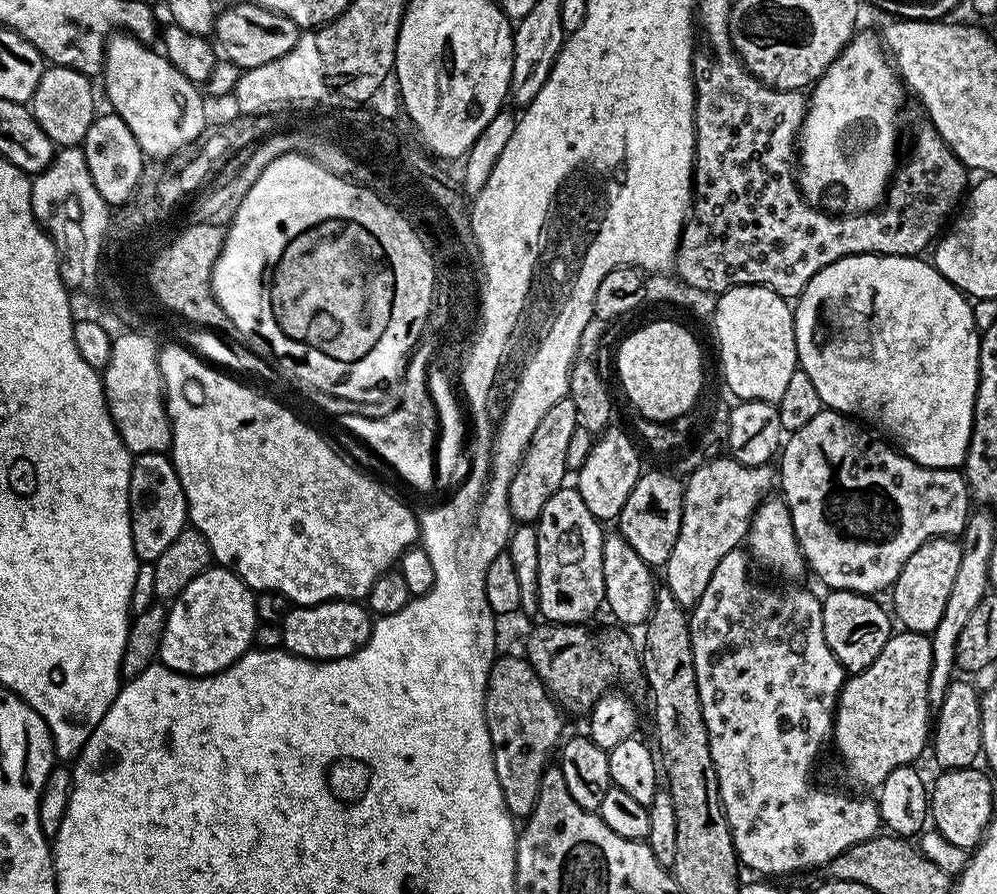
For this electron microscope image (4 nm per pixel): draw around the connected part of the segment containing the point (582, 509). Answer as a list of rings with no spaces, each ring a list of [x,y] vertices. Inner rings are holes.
[[[562,486],[542,506],[540,519],[534,524],[538,534],[538,592],[540,594],[539,615],[553,624],[583,625],[604,604],[604,579],[602,578],[602,546],[606,535],[601,521],[590,514],[582,494],[575,487]]]

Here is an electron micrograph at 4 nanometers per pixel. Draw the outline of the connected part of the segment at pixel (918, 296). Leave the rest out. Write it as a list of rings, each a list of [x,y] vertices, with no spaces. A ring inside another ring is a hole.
[[[847,256],[814,274],[794,301],[794,338],[796,339],[796,358],[799,371],[805,372],[818,390],[824,408],[843,412],[873,429],[881,428],[883,435],[899,451],[914,462],[927,468],[959,469],[964,463],[970,438],[972,419],[976,405],[976,391],[980,381],[980,338],[981,329],[977,328],[969,297],[954,287],[936,268],[935,263],[924,261],[920,256]]]

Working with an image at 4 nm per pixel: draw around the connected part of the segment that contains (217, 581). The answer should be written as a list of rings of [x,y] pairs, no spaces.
[[[210,566],[171,601],[160,643],[159,663],[187,676],[213,676],[253,647],[257,623],[253,589],[232,569]]]

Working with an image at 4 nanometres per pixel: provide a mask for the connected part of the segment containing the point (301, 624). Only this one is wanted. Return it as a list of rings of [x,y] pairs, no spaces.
[[[326,600],[322,604],[293,607],[282,621],[284,630],[283,647],[294,656],[303,656],[306,660],[340,660],[343,656],[353,656],[366,643],[372,632],[374,620],[363,603],[350,600]]]

